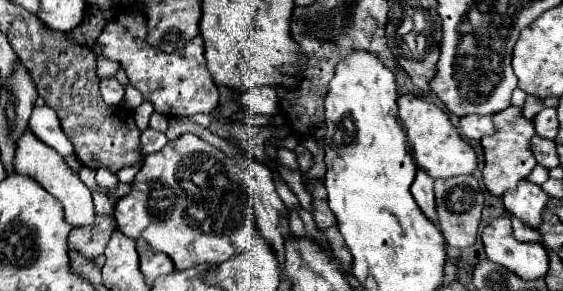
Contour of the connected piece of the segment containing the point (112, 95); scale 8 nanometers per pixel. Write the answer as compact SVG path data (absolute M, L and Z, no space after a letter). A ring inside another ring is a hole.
M107 78L99 84L101 88L101 94L103 94L103 100L109 104L109 106L119 106L119 102L123 100L123 86L115 80L115 78Z

